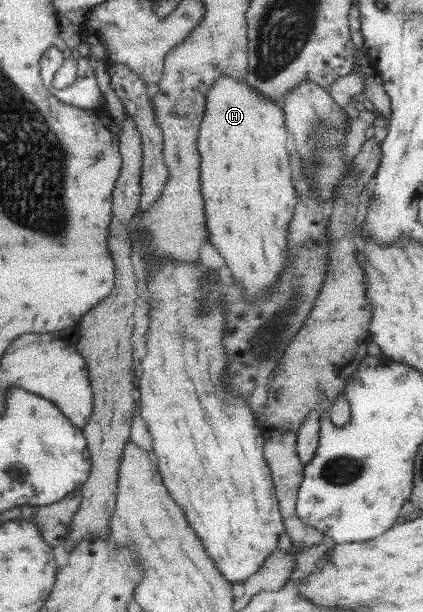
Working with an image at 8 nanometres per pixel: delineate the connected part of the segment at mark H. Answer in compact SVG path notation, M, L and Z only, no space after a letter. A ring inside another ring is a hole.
M219 76L206 93L205 109L195 145L199 154L199 184L204 200L207 241L224 259L223 270L242 287L243 296L249 298L257 298L270 285L274 285L288 261L286 230L296 204L296 194L292 190L288 154L284 148L285 129L280 104L259 94L243 79Z

